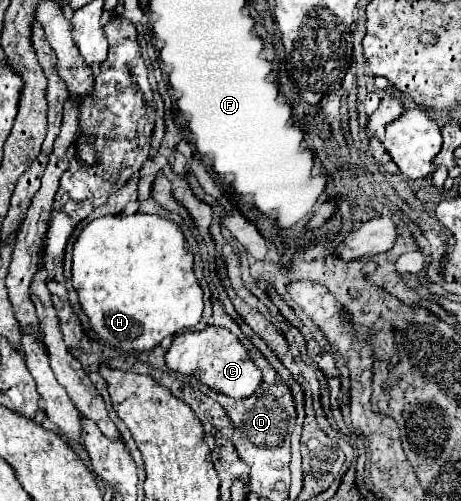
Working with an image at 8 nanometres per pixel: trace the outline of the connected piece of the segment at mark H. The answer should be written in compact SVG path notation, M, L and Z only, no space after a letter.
M141 212L131 214L131 216L113 214L113 216L99 216L91 224L87 224L85 230L79 234L79 238L75 242L75 248L73 248L73 288L79 294L81 308L89 316L89 322L91 322L93 330L97 332L97 336L105 344L121 348L125 352L129 352L129 350L139 350L139 352L141 350L151 350L151 348L159 346L163 338L173 336L177 332L183 332L183 330L195 326L201 320L201 314L203 314L203 290L201 290L201 286L199 286L199 282L195 278L195 272L193 272L193 254L187 250L187 240L185 240L185 236L181 232L181 226L175 224L173 220L157 216L157 214L141 214Z

